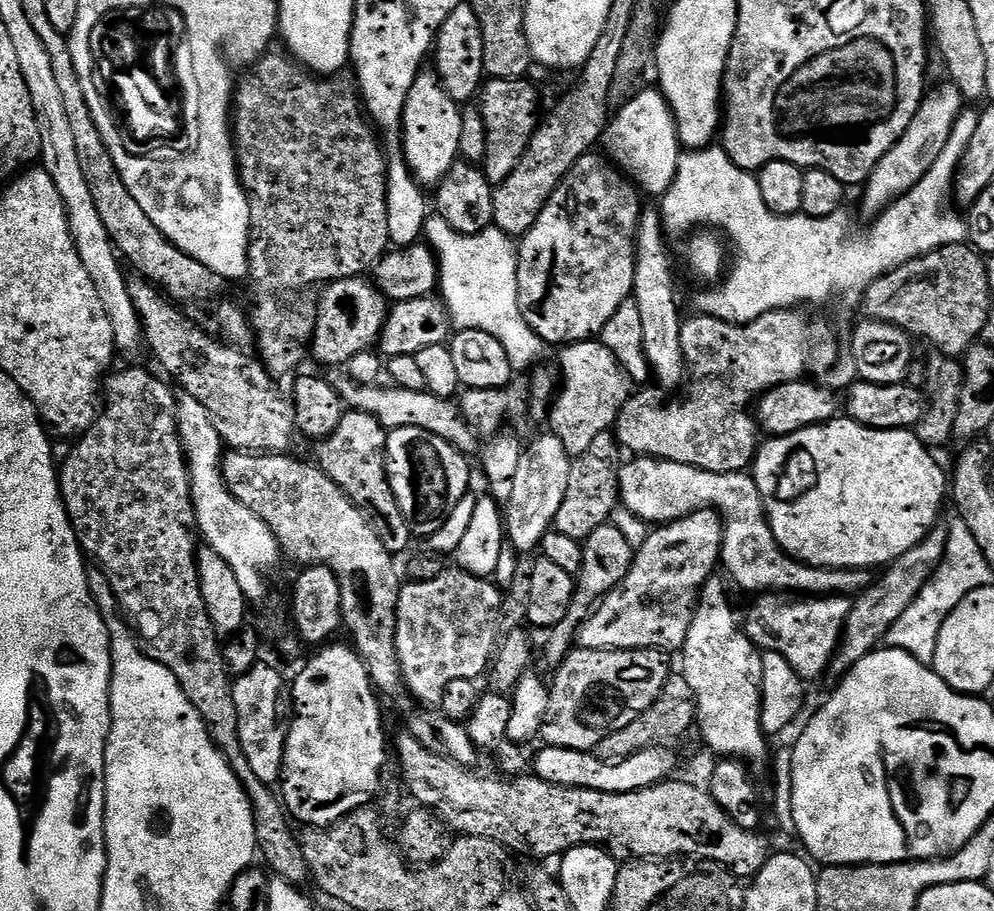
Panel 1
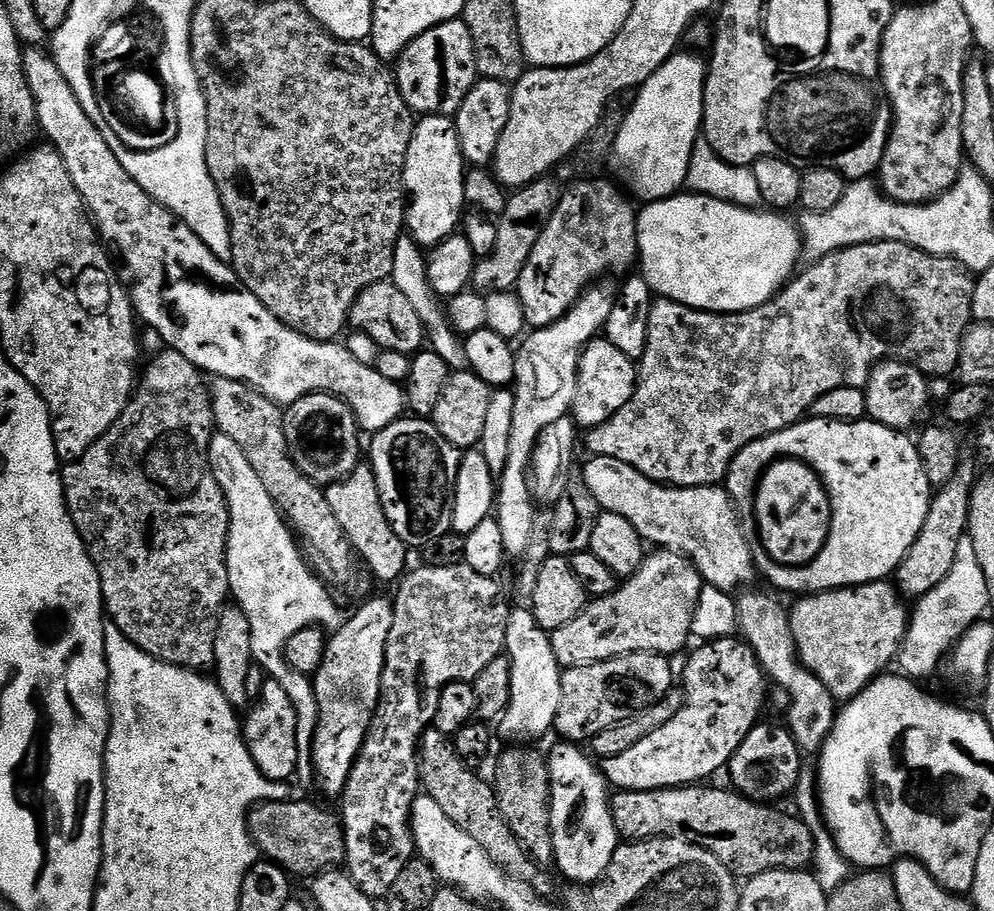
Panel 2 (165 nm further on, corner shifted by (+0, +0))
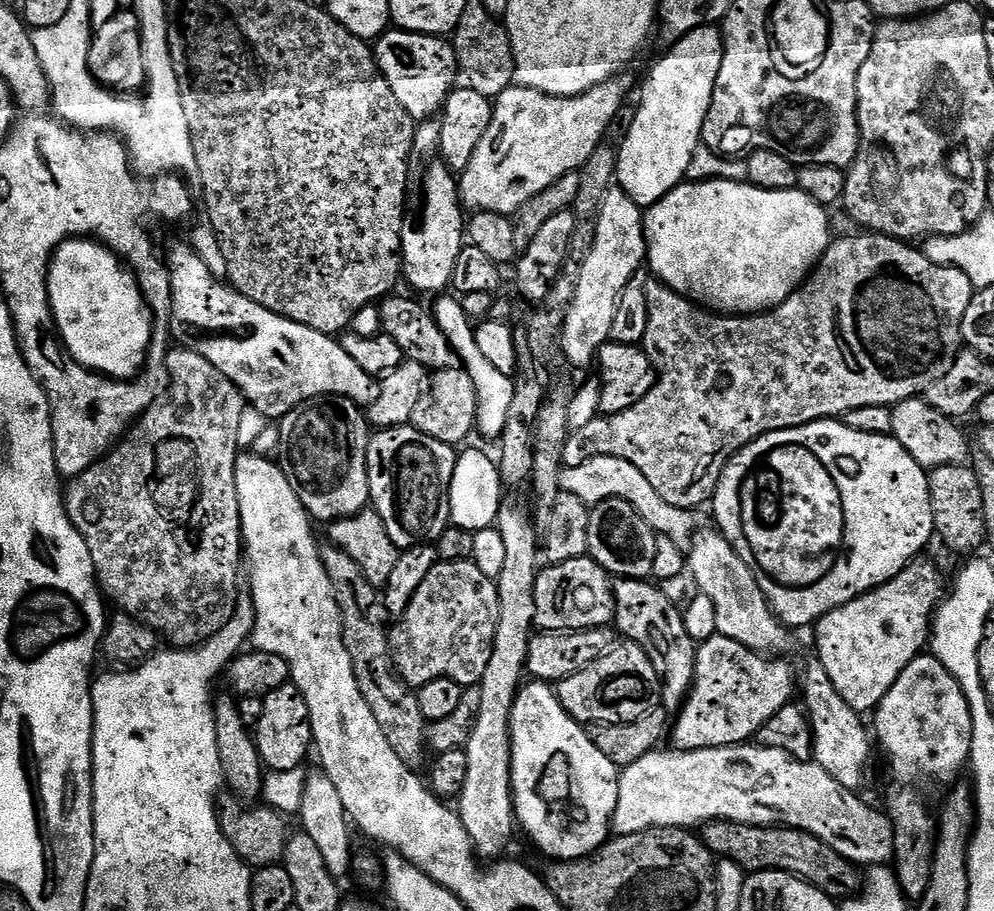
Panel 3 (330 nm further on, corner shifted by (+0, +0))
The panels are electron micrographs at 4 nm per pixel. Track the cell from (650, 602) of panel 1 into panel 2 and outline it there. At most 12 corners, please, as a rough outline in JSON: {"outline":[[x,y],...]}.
{"outline":[[649,551],[551,632],[564,670],[692,636],[700,572]]}

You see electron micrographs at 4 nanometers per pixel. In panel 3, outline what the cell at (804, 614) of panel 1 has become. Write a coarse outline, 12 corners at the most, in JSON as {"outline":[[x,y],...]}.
{"outline":[[932,560],[814,625],[846,706],[871,713],[929,643]]}

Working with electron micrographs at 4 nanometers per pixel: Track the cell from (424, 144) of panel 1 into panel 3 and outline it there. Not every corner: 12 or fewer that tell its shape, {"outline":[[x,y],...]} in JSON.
{"outline":[[424,172],[424,205],[400,234],[413,293],[443,293],[466,246],[457,177]]}

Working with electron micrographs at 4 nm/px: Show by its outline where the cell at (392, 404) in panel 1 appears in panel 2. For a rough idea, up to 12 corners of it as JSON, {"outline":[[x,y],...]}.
{"outline":[[25,47],[39,131],[137,317],[209,377],[281,406],[339,396],[368,434],[406,392],[274,318],[114,158]]}

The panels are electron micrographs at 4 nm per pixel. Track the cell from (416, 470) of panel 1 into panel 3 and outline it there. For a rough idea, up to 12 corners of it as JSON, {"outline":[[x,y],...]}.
{"outline":[[417,428],[368,441],[368,495],[403,550],[450,526],[457,449]]}

